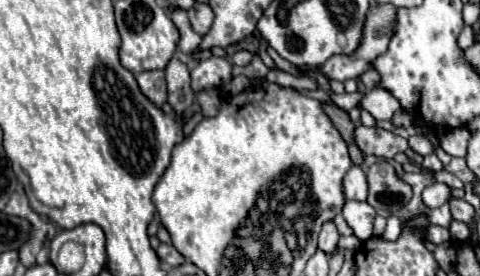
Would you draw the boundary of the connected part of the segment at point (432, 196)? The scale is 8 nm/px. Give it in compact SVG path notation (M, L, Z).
M435 182L435 184L431 184L431 186L427 186L423 190L421 198L423 198L427 208L439 208L439 206L443 206L449 200L449 194L451 194L451 190L445 184Z

